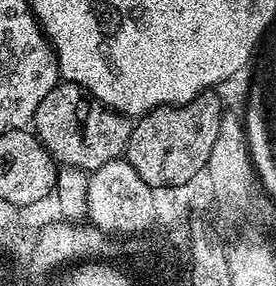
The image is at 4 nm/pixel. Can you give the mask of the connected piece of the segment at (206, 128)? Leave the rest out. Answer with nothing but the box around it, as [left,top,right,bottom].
[127,90,223,187]

